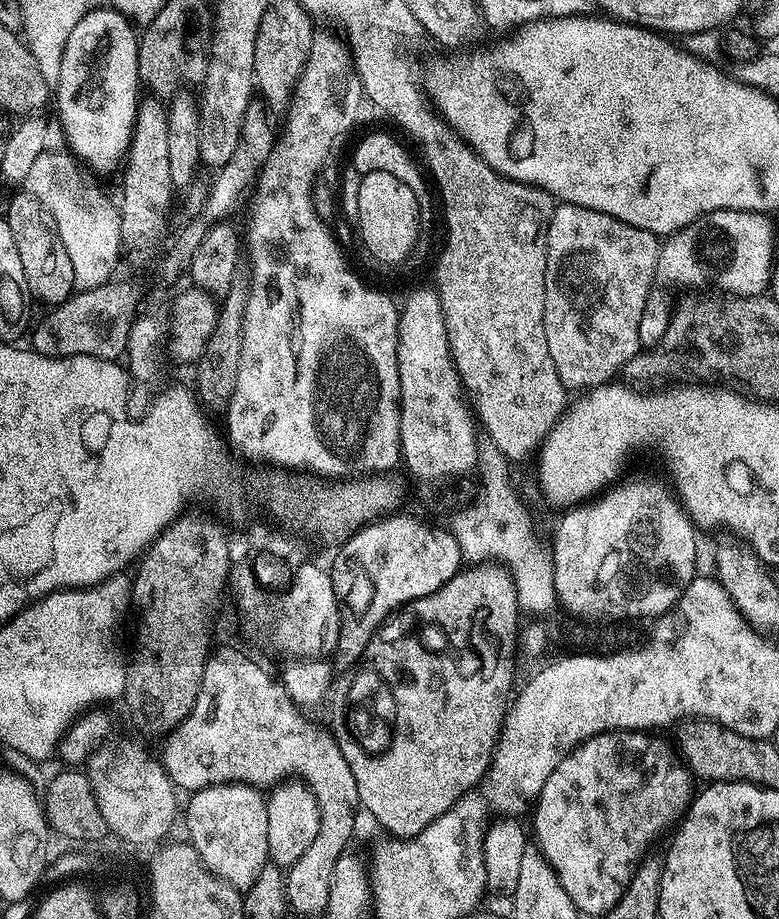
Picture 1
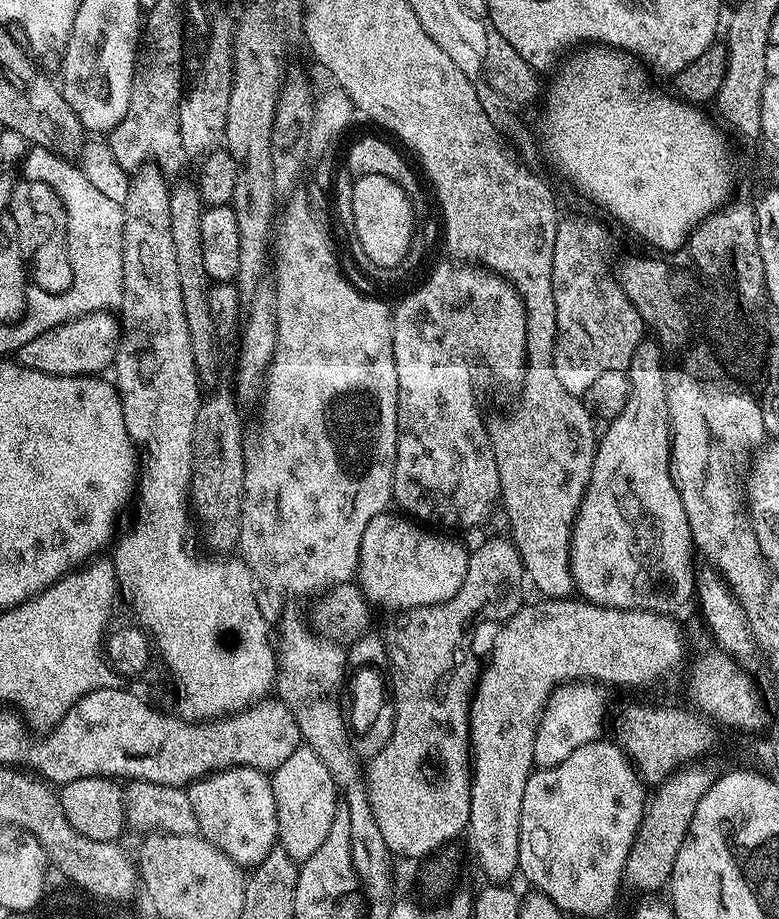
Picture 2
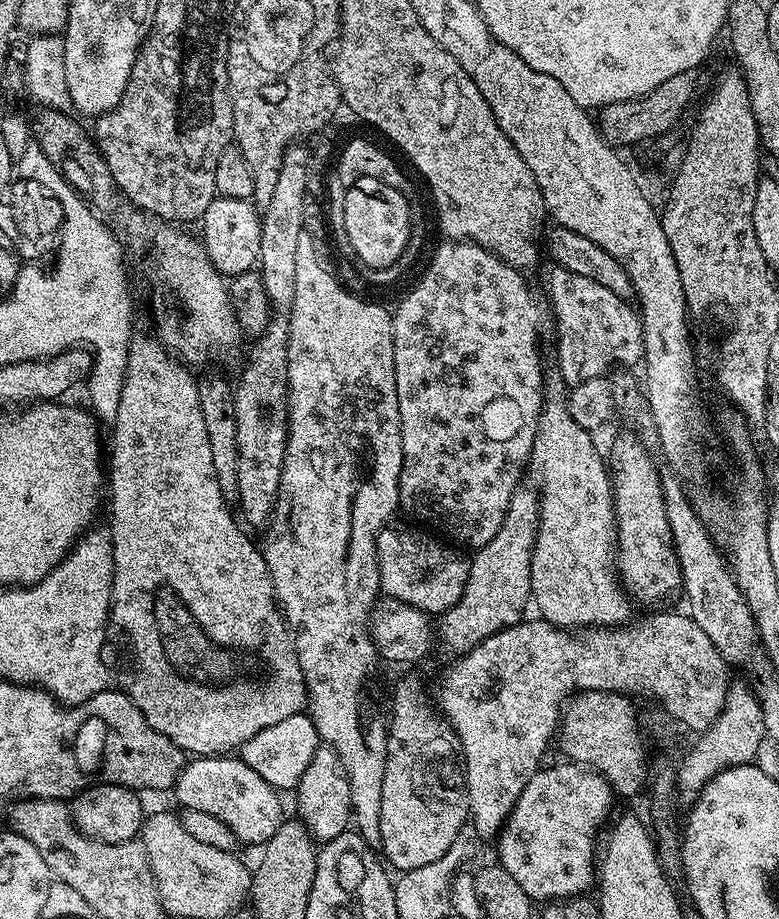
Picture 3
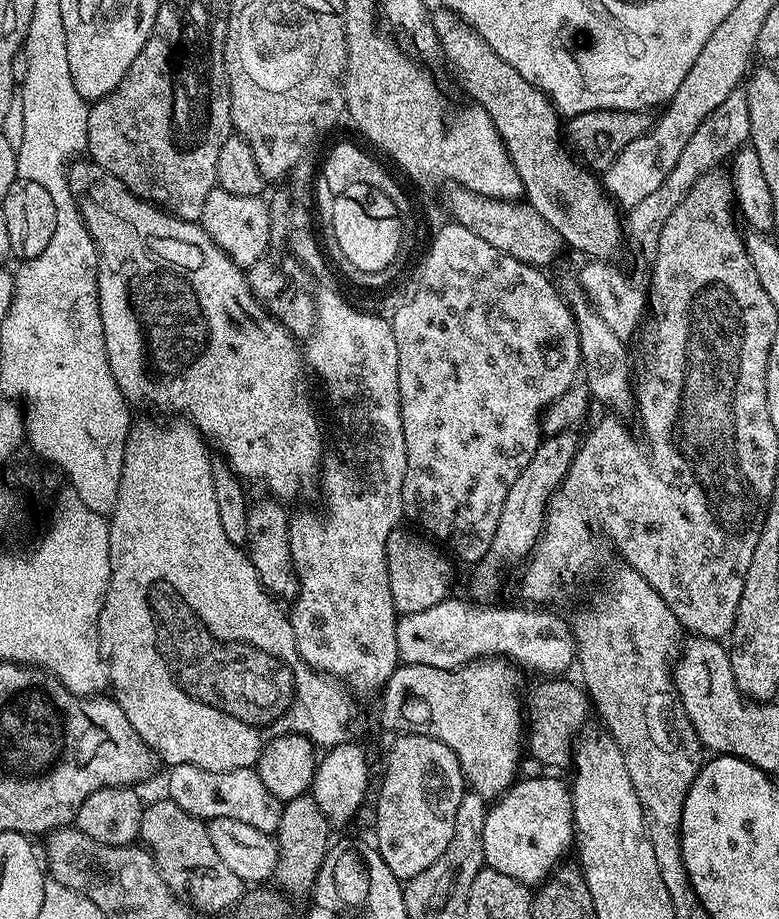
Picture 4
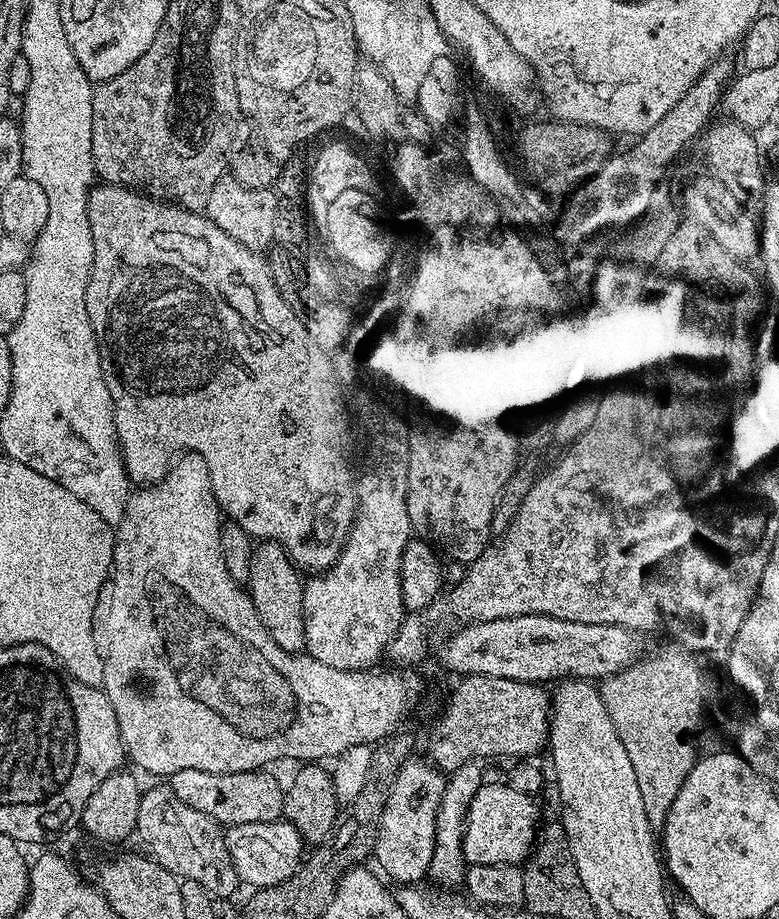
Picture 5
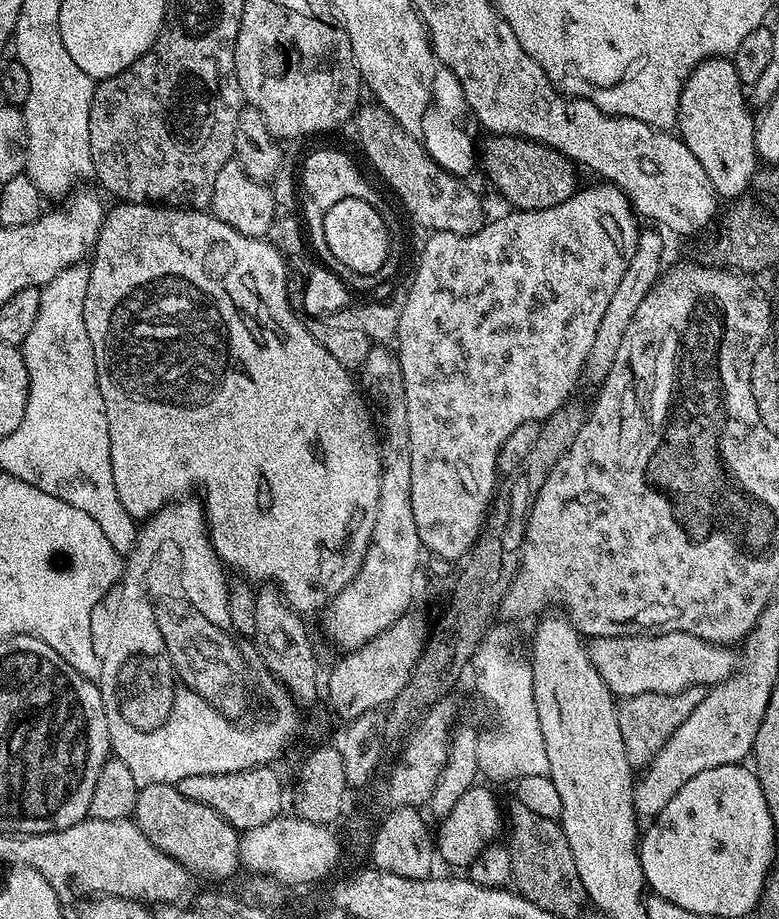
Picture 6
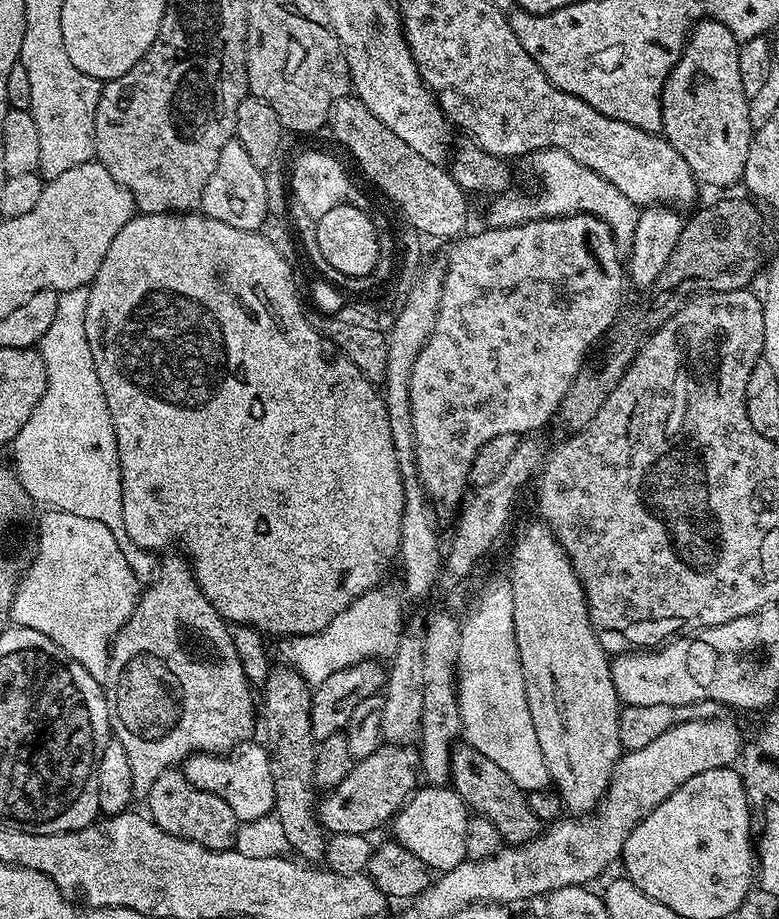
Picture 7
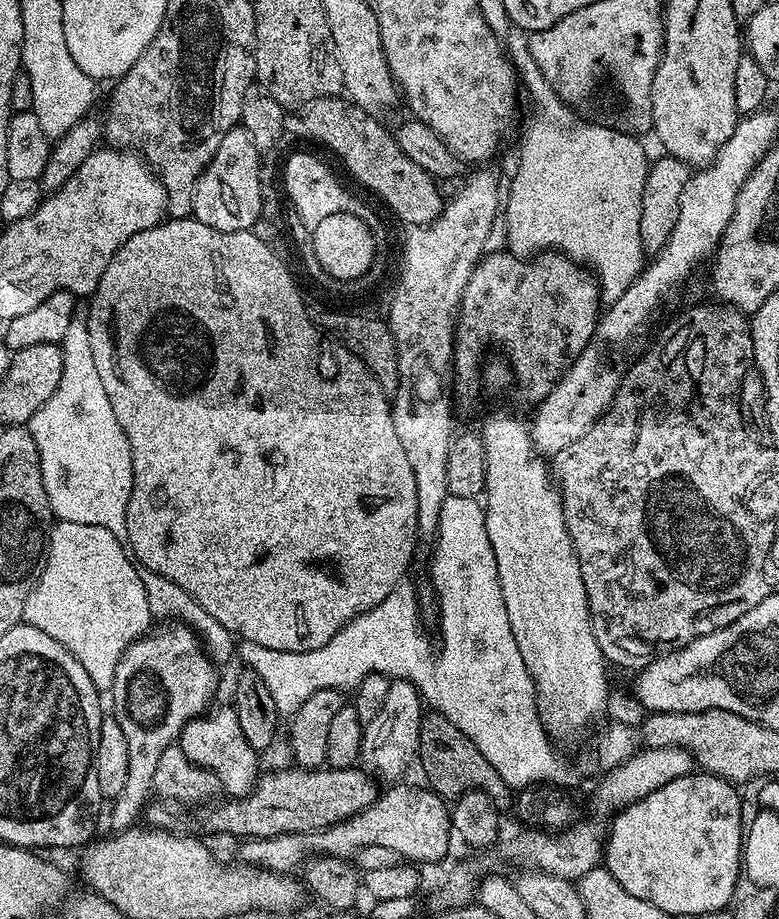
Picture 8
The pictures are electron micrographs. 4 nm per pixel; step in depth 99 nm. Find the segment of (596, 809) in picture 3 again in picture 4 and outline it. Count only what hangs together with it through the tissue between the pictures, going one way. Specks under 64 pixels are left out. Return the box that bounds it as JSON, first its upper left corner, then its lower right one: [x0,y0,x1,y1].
[482,775,576,886]

